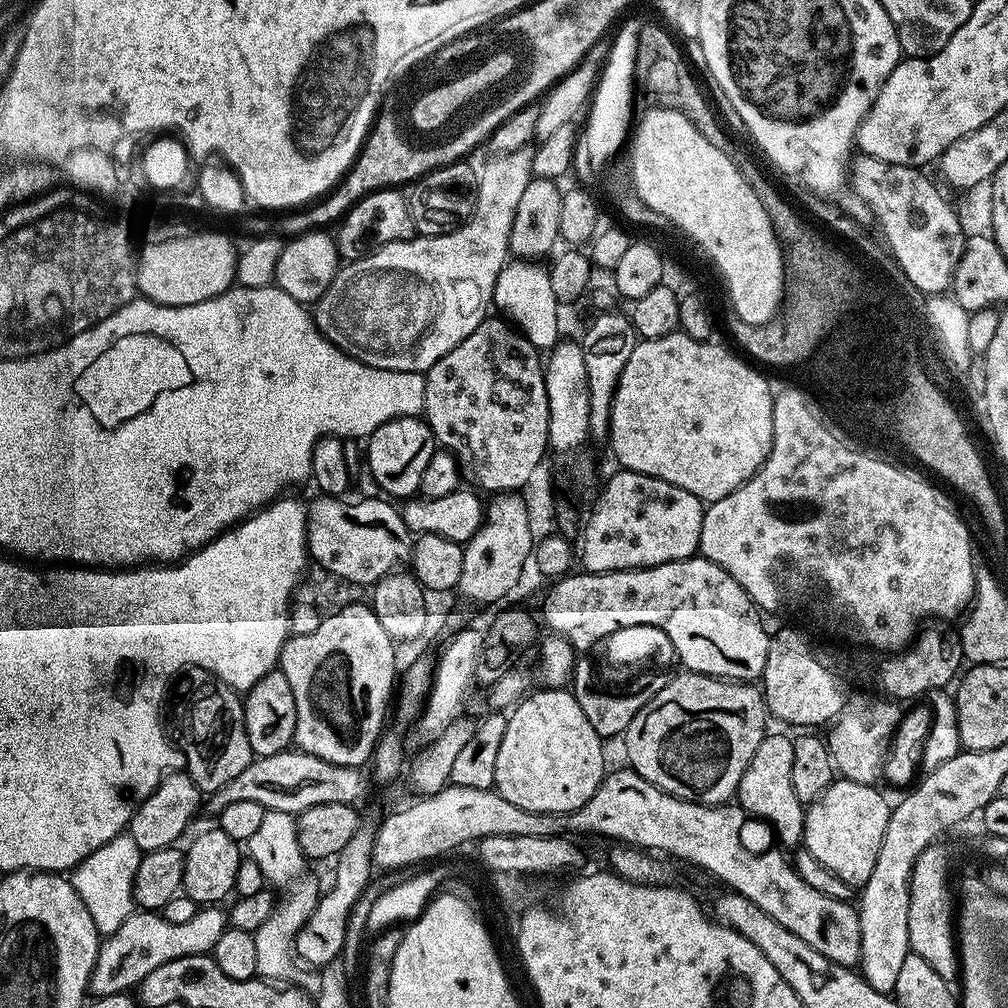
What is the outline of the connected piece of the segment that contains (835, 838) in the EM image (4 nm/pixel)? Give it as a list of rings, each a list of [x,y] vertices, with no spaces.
[[[836,778],[818,799],[807,805],[804,813],[803,847],[843,884],[863,886],[873,873],[876,852],[882,846],[884,827],[892,812],[888,804],[884,805],[884,796],[878,789]]]

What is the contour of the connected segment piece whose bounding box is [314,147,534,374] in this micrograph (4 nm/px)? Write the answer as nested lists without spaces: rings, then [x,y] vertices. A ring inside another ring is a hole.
[[[531,147],[519,148],[518,151],[516,152],[506,152],[506,153],[497,155],[495,158],[492,158],[496,160],[490,161],[489,164],[485,166],[484,170],[482,168],[482,171],[479,173],[480,185],[478,186],[478,206],[476,207],[476,212],[473,214],[471,220],[469,220],[467,224],[462,224],[460,225],[459,228],[455,230],[449,230],[447,232],[444,232],[440,236],[426,236],[426,235],[420,234],[410,240],[399,240],[398,242],[390,242],[389,244],[381,244],[380,247],[375,249],[375,251],[373,251],[371,254],[365,255],[363,258],[357,259],[355,263],[353,263],[353,264],[356,264],[353,266],[353,268],[346,269],[347,267],[345,267],[343,271],[341,271],[339,275],[337,275],[336,279],[333,280],[331,288],[329,288],[328,293],[324,295],[324,299],[319,301],[319,303],[315,305],[314,319],[316,321],[317,328],[319,328],[320,331],[323,332],[325,336],[331,338],[333,341],[335,341],[335,343],[341,346],[347,345],[349,349],[361,348],[362,351],[369,352],[369,354],[372,356],[381,356],[381,358],[384,359],[384,360],[381,360],[383,367],[389,368],[390,370],[394,370],[395,372],[418,372],[418,373],[424,374],[428,371],[429,368],[434,366],[435,363],[438,363],[438,361],[442,359],[444,355],[450,354],[450,352],[454,350],[455,347],[459,346],[459,344],[464,339],[466,339],[468,335],[478,330],[480,324],[483,323],[483,321],[489,315],[490,311],[488,311],[488,308],[491,309],[493,307],[492,295],[494,294],[494,286],[496,285],[496,279],[498,278],[498,274],[500,273],[500,271],[502,271],[506,261],[509,259],[509,256],[510,256],[510,249],[509,249],[508,243],[510,242],[510,234],[512,233],[512,227],[514,226],[514,214],[518,210],[518,202],[522,202],[522,194],[524,193],[524,190],[526,186],[528,185],[529,180],[533,179],[533,176],[534,176],[532,173],[533,153],[534,152]]]

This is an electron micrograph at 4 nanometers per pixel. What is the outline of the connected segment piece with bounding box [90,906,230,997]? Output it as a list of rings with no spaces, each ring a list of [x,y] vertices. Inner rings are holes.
[[[204,906],[186,922],[174,924],[155,911],[133,911],[122,922],[113,936],[100,945],[96,967],[92,969],[91,991],[97,997],[112,996],[116,992],[127,993],[128,984],[139,985],[152,970],[158,970],[166,962],[183,956],[202,956],[215,949],[218,938],[229,927],[230,920],[220,906]]]

